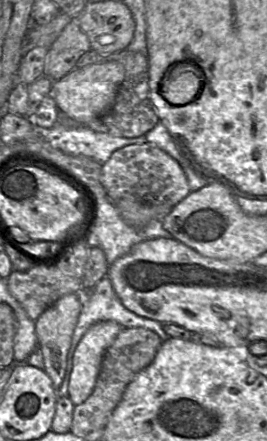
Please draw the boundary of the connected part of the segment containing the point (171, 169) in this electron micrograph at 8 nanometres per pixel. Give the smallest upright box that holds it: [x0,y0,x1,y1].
[100,142,190,207]

